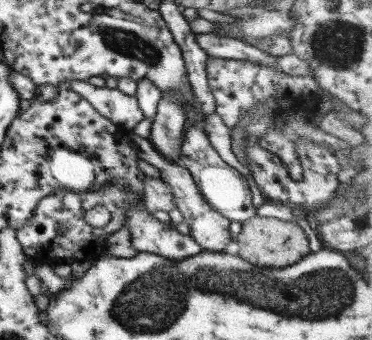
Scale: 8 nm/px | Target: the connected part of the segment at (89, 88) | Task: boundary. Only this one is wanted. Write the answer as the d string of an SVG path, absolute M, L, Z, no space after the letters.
M72 79L70 89L81 94L92 107L114 124L125 130L133 129L145 117L140 111L136 96L128 96L118 88L96 87L88 81Z

